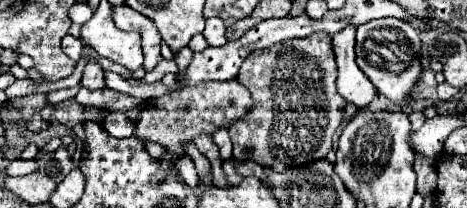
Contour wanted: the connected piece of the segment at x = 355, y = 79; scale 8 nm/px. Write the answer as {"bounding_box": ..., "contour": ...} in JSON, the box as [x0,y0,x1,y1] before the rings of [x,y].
{"bounding_box":[332,25,376,109],"contour":[[[352,25],[332,35],[332,45],[338,63],[338,93],[348,103],[354,103],[358,109],[364,109],[376,97],[376,89],[374,85],[370,85],[370,81],[366,81],[364,73],[356,65],[354,35],[356,29]]]}

